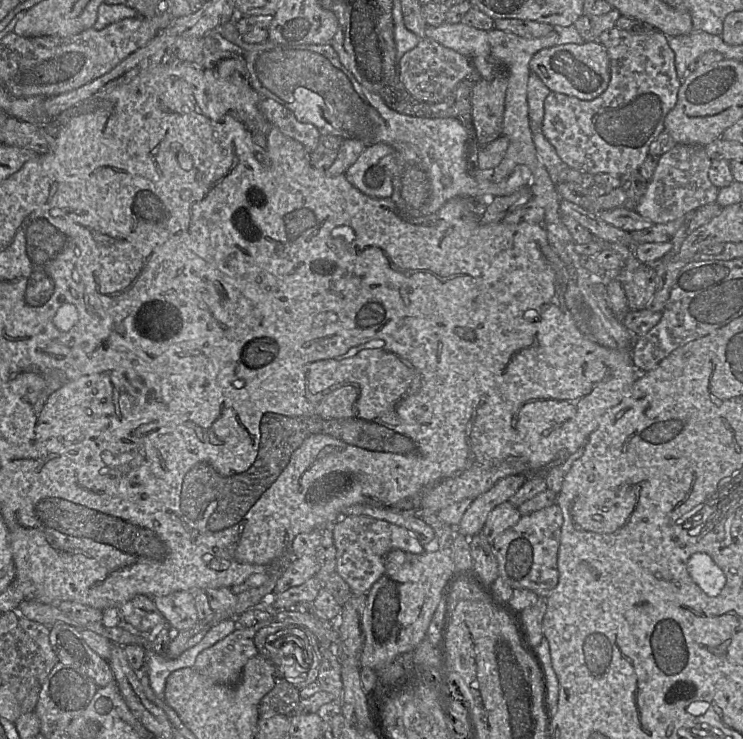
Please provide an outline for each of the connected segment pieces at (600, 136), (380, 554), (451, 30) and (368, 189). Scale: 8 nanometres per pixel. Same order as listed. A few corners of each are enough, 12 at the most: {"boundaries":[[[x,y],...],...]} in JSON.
{"boundaries":[[[668,37],[597,39],[593,100],[550,92],[541,132],[569,167],[622,177],[664,130],[681,80]],[[369,516],[333,528],[336,572],[367,594],[388,552],[422,554],[407,529]],[[463,23],[426,37],[464,55],[482,79],[498,74],[487,32]],[[366,147],[345,176],[363,194],[393,192],[396,152]]]}

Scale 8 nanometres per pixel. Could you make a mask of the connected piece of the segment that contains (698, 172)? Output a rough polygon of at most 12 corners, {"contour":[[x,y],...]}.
{"contour":[[704,147],[662,154],[634,210],[654,224],[716,202]]}

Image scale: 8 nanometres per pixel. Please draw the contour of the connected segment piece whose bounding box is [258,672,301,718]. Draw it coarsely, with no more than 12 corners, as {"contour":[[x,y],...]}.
{"contour":[[277,676],[260,701],[260,718],[291,716],[299,690]]}

